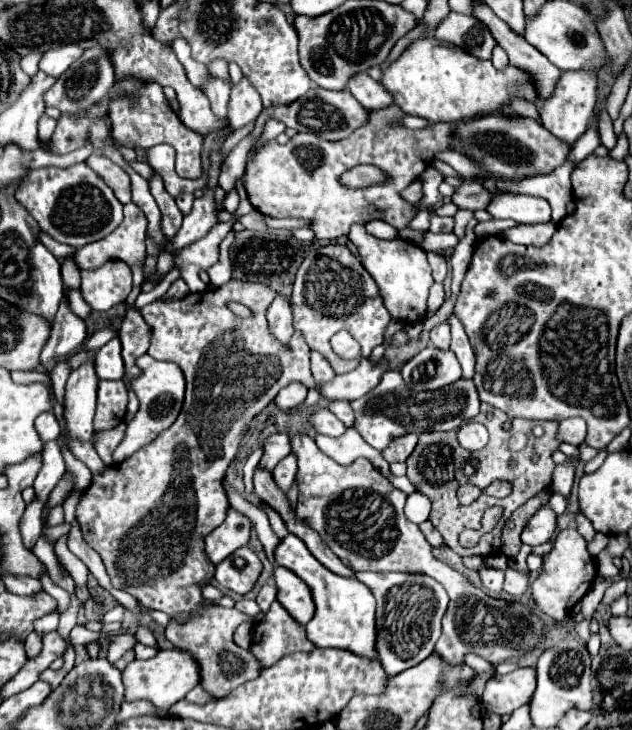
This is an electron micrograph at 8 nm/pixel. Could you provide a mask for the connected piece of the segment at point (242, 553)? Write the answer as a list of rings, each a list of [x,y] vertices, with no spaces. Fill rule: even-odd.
[[[242,547],[242,549],[234,551],[234,555],[230,555],[230,559],[224,559],[220,565],[216,565],[214,577],[226,589],[246,595],[254,587],[260,573],[262,573],[262,563],[256,557],[256,553],[248,547]]]

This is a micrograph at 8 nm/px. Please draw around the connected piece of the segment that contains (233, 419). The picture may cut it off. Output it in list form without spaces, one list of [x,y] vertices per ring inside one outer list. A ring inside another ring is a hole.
[[[230,279],[226,285],[216,289],[188,293],[182,299],[156,299],[144,305],[140,313],[152,329],[148,347],[150,355],[154,359],[180,365],[186,377],[186,399],[182,413],[172,427],[158,435],[158,439],[138,449],[126,461],[114,463],[112,467],[104,467],[102,459],[96,455],[92,441],[72,439],[68,443],[70,453],[92,471],[92,483],[82,495],[76,509],[84,541],[102,557],[112,585],[128,591],[146,609],[158,609],[168,615],[176,615],[182,611],[194,613],[192,619],[184,625],[172,621],[166,629],[166,637],[174,647],[194,655],[202,671],[202,685],[206,687],[206,691],[210,691],[210,695],[218,699],[230,695],[230,691],[234,691],[238,685],[260,677],[262,665],[250,649],[242,649],[232,641],[236,627],[242,621],[250,621],[250,617],[236,609],[204,609],[202,605],[200,585],[210,583],[212,579],[212,563],[204,553],[204,537],[214,531],[230,511],[230,501],[226,497],[222,481],[238,453],[238,445],[244,439],[252,419],[258,417],[260,411],[288,383],[302,383],[308,389],[314,387],[314,379],[310,373],[310,347],[306,345],[304,335],[300,331],[294,331],[290,343],[282,345],[268,331],[266,311],[274,297],[276,291],[264,283]],[[228,301],[240,301],[252,311],[252,317],[242,319],[234,315],[228,309]]]

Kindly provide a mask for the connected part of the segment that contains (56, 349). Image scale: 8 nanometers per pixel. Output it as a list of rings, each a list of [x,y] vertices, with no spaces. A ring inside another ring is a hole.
[[[64,297],[60,301],[58,313],[54,317],[54,325],[52,325],[52,337],[46,343],[44,351],[42,351],[42,363],[48,367],[48,373],[52,371],[54,357],[56,355],[66,355],[72,349],[76,349],[84,339],[86,339],[86,321],[82,317],[78,317],[76,313],[72,313],[68,299]]]

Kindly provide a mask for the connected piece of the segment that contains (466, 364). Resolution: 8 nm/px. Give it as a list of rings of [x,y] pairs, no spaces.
[[[450,313],[450,319],[448,319],[450,327],[452,327],[452,343],[450,343],[450,349],[456,353],[460,365],[462,365],[462,377],[466,379],[472,379],[474,377],[474,349],[468,341],[468,335],[464,331],[464,325],[458,321],[458,317],[454,313]]]

